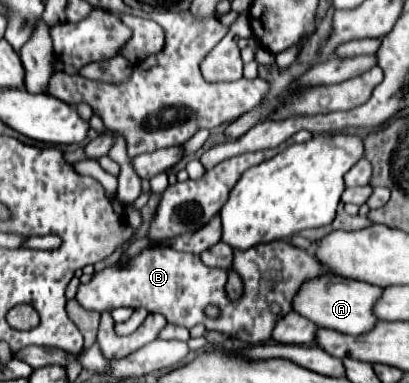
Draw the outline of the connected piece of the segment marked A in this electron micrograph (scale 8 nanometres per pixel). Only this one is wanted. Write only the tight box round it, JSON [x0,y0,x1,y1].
[294,274,382,336]

